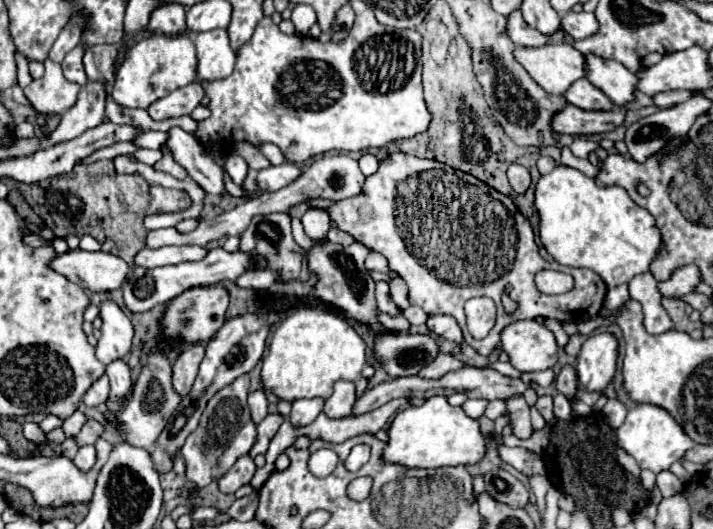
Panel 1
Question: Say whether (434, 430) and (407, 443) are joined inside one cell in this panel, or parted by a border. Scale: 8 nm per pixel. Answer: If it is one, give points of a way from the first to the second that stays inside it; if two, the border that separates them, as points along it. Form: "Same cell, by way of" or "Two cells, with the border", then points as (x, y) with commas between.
Same cell, by way of (420, 432)

